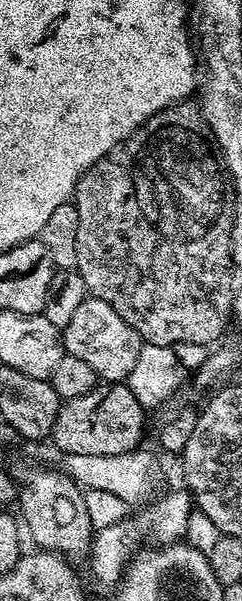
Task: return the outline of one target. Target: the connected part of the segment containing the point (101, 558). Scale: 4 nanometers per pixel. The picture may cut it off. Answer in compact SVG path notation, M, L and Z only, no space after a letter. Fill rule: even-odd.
M180 490L169 491L162 499L155 500L138 519L129 517L122 523L110 525L94 534L91 560L93 559L93 575L99 582L120 584L127 564L138 550L136 547L140 539L145 539L150 535L157 545L168 545L178 542L186 534L188 519L195 504L188 490Z

